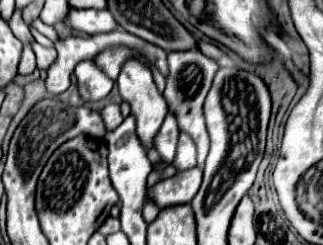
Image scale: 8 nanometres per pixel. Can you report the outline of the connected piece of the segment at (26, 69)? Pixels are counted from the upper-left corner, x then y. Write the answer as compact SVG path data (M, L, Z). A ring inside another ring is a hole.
M23 46L23 54L21 54L21 62L19 62L17 72L19 74L31 74L35 68L37 68L35 52L31 50L31 46Z

